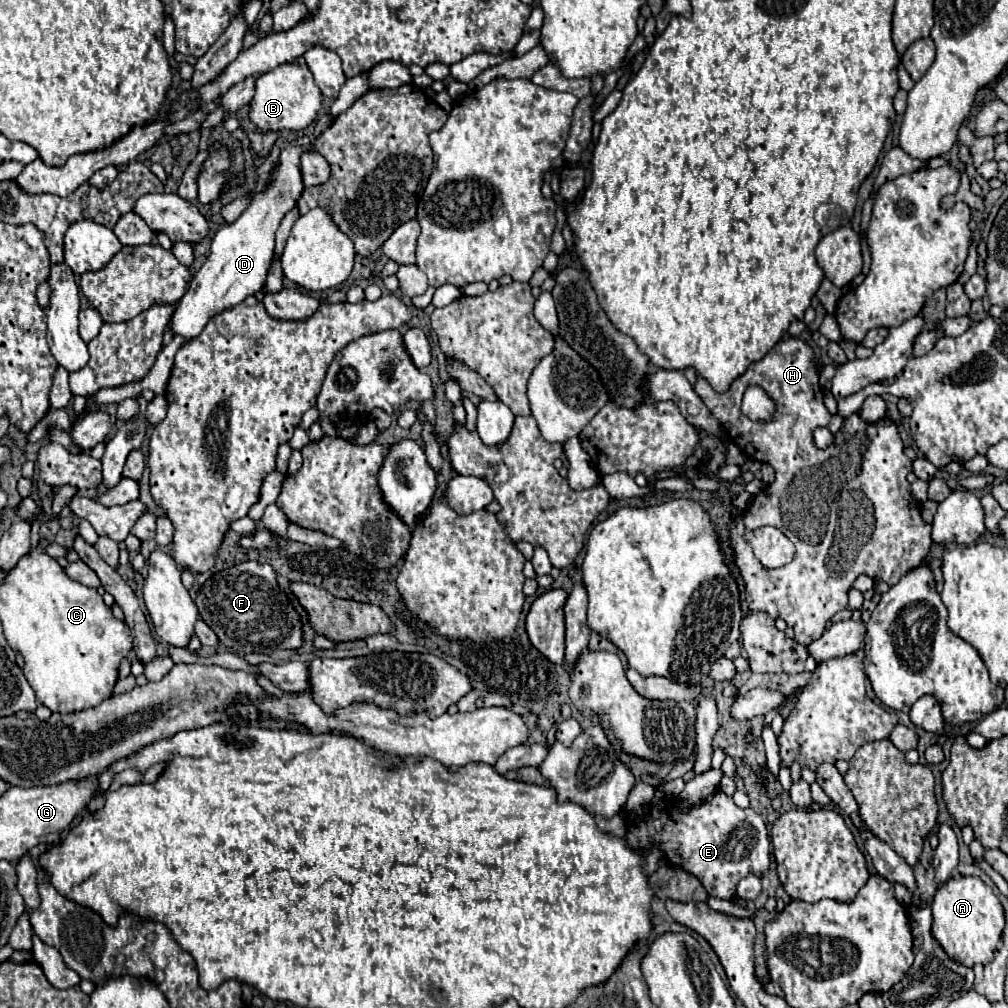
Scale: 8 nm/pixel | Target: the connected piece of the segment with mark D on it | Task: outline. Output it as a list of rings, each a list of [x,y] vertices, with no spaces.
[[[304,136],[288,144],[288,148],[280,154],[280,166],[276,170],[274,182],[264,192],[254,194],[250,206],[234,224],[224,224],[216,232],[206,262],[194,274],[186,294],[176,304],[174,316],[170,320],[172,334],[184,336],[186,340],[196,338],[212,316],[234,308],[246,296],[252,296],[264,288],[266,274],[274,256],[274,234],[280,226],[280,220],[288,210],[292,210],[304,188],[302,174],[298,172],[298,156],[306,152],[306,148],[312,150],[312,142],[312,136]]]

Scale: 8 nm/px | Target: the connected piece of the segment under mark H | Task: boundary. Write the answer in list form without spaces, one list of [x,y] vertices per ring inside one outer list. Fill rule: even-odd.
[[[800,338],[780,340],[762,360],[750,364],[748,370],[742,376],[738,376],[730,390],[724,394],[718,394],[704,378],[698,378],[694,392],[712,412],[712,416],[722,424],[728,436],[736,440],[736,444],[746,456],[766,462],[776,470],[776,480],[766,488],[766,492],[760,492],[752,500],[752,504],[738,518],[738,522],[730,522],[730,548],[734,554],[734,564],[744,580],[748,612],[766,612],[770,618],[784,618],[786,624],[794,628],[794,640],[802,646],[808,646],[810,642],[818,640],[818,636],[822,636],[826,622],[836,612],[848,606],[848,590],[860,574],[880,578],[892,586],[908,570],[916,568],[926,558],[932,546],[932,526],[922,520],[918,502],[912,502],[910,484],[906,480],[908,472],[912,472],[912,460],[902,452],[904,446],[898,436],[896,424],[890,418],[870,424],[862,420],[860,414],[852,414],[846,418],[844,426],[840,428],[840,432],[828,448],[818,450],[814,444],[812,432],[818,426],[828,426],[830,412],[824,406],[824,394],[818,384],[814,352],[806,342],[802,342]],[[750,384],[762,384],[762,388],[776,400],[778,414],[772,422],[752,422],[740,412],[742,394]],[[836,522],[840,546],[832,548],[836,536]],[[768,524],[780,528],[796,546],[794,560],[772,570],[760,566],[758,558],[754,558],[750,544],[744,540],[746,530],[756,530]]]

